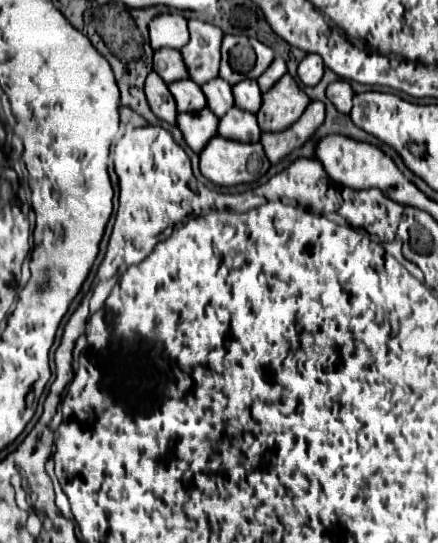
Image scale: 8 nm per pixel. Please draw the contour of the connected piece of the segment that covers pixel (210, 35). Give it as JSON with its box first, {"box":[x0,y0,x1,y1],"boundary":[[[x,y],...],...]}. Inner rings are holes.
{"box":[180,20,224,84],"boundary":[[[188,20],[190,42],[180,50],[196,84],[206,84],[218,76],[218,60],[224,32],[202,20]]]}

